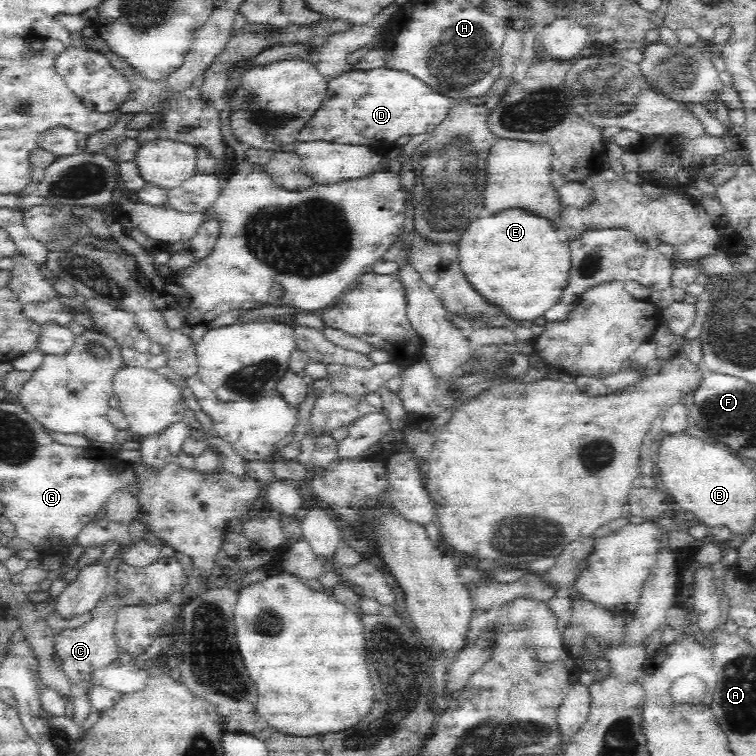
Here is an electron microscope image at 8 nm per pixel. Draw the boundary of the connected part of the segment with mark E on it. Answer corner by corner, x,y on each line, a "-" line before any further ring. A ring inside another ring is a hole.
502,210
496,216
474,219
460,236
460,268
484,302
500,308
510,322
535,322
558,304
570,274
570,250
560,242
546,218
524,210

